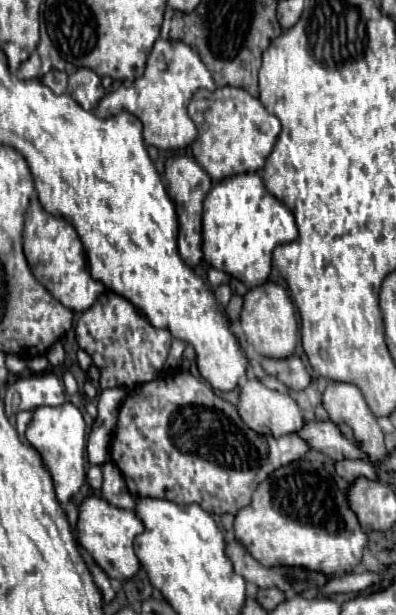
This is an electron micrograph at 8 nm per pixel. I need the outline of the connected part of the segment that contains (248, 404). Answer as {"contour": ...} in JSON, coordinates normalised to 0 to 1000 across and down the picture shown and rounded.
{"contour":[[[626,616],[606,633],[601,633],[601,659],[596,659],[611,685],[646,701],[652,707],[722,707],[722,704],[747,704],[763,691],[768,681],[758,675],[758,662],[747,652],[727,642],[712,642],[702,636],[687,636],[667,629],[652,616]]]}

